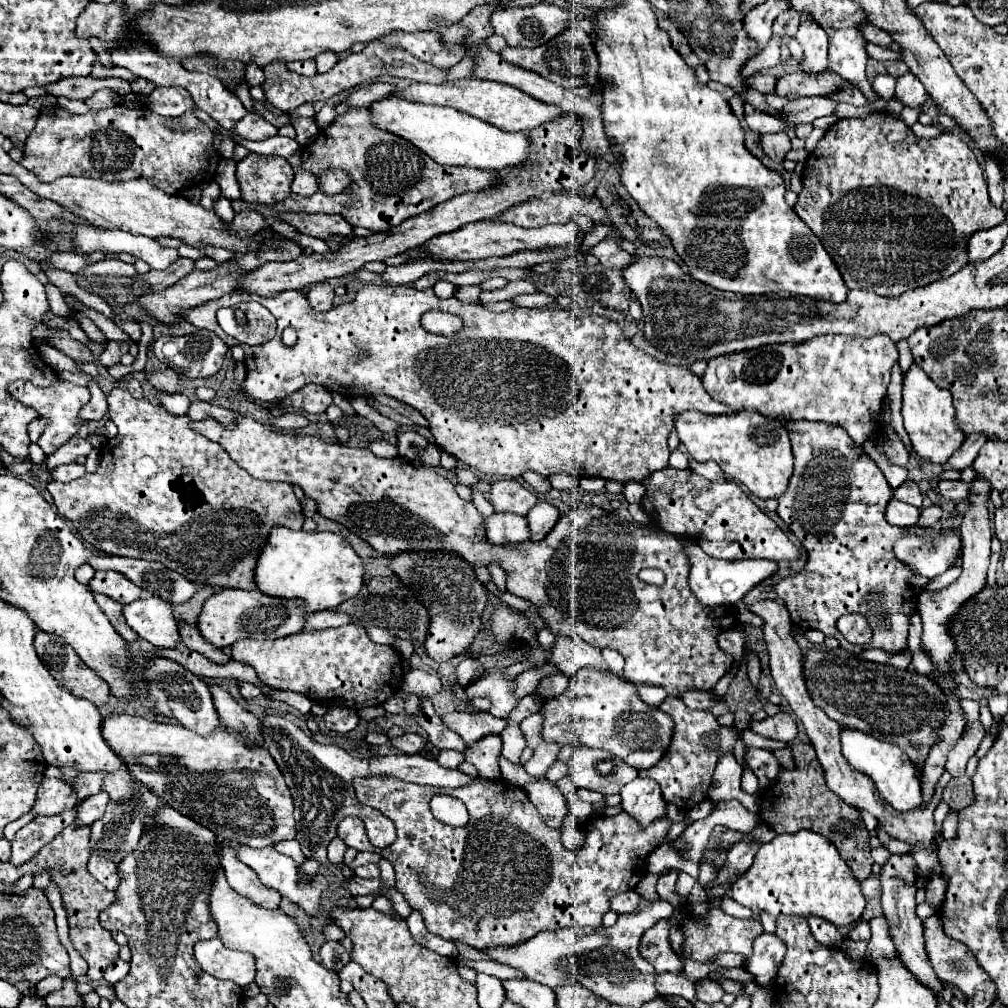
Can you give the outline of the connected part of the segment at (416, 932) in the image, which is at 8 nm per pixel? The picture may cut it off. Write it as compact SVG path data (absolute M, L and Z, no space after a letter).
M413 910L413 912L409 914L407 926L409 926L413 938L417 940L417 944L421 944L421 946L425 946L425 948L429 948L429 950L433 950L433 952L437 952L437 954L443 954L443 956L449 956L449 958L457 958L457 948L455 948L455 944L449 942L449 940L443 940L443 938L439 938L439 936L435 936L435 934L431 934L431 932L427 930L427 926L425 926L423 916L419 914L419 910Z

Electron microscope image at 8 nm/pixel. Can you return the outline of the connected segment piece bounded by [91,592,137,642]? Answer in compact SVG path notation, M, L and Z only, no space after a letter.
M91 592L91 594L93 594L93 598L95 598L95 602L97 602L97 606L105 612L105 616L109 618L109 622L113 624L113 628L115 628L127 642L137 640L137 634L125 624L125 618L123 618L123 614L121 614L121 604L115 602L115 600L111 600L111 598L105 596L105 594L99 594L99 592Z

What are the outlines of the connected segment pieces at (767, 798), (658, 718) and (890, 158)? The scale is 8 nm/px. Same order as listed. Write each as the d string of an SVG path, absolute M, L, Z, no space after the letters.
M795 744L793 746L795 756L795 770L781 770L777 782L767 788L759 796L761 806L761 818L777 830L777 834L783 832L799 832L799 830L811 830L821 836L825 836L841 854L841 858L849 864L855 878L865 880L871 874L873 858L871 858L871 846L869 846L869 832L865 826L861 826L861 812L847 806L837 794L831 794L825 784L823 768L817 760L817 754L811 744Z
M581 668L569 688L559 698L547 700L541 712L545 716L543 738L547 742L565 746L577 740L581 746L605 748L637 770L655 766L667 754L675 732L675 722L659 708L645 704L633 684L597 668Z
M873 112L867 118L843 118L843 120L837 120L825 132L825 138L815 146L815 150L809 154L807 164L805 164L803 190L801 190L799 202L797 202L797 216L817 234L817 238L821 240L821 244L825 246L829 256L835 260L835 264L837 264L837 268L839 268L839 272L841 272L849 290L853 290L853 288L869 290L869 292L875 292L879 296L897 298L907 290L927 286L929 282L935 282L935 280L941 280L941 278L949 278L951 274L955 274L957 270L961 270L969 262L967 242L969 242L971 234L977 232L977 230L993 228L995 224L1005 220L1005 212L991 206L991 202L989 202L983 168L977 162L969 142L971 140L957 130L947 130L947 132L939 134L937 138L929 138L929 140L917 138L903 120L899 120L897 116L891 116L889 112Z

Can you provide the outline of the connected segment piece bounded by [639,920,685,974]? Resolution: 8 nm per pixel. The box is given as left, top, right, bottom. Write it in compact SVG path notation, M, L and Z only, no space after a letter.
M659 920L655 926L651 926L643 938L641 938L641 956L649 960L657 972L665 974L683 974L683 960L673 952L669 944L669 928L671 920Z

